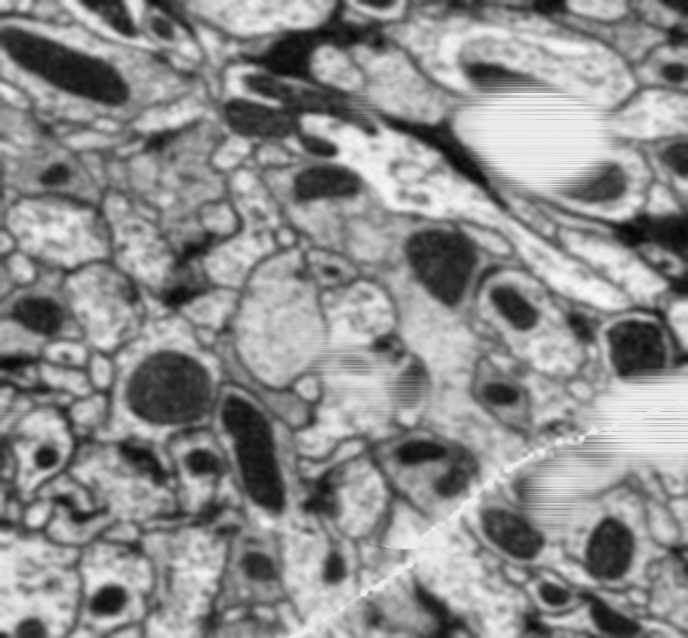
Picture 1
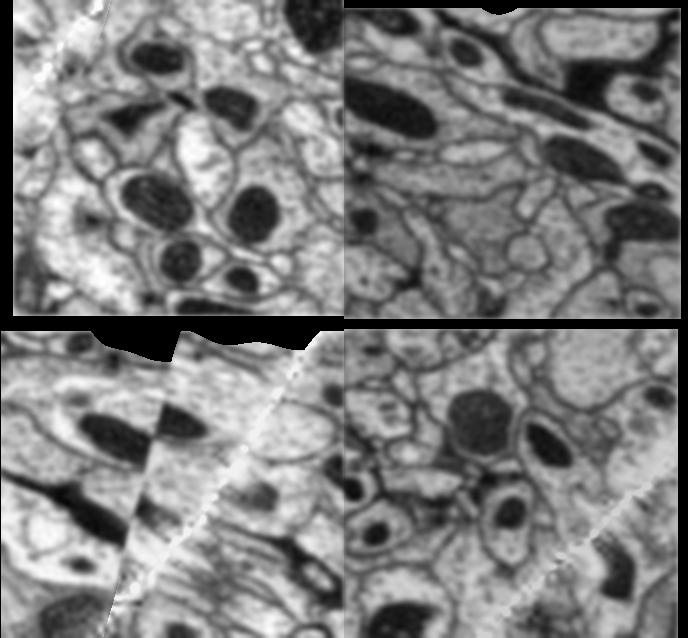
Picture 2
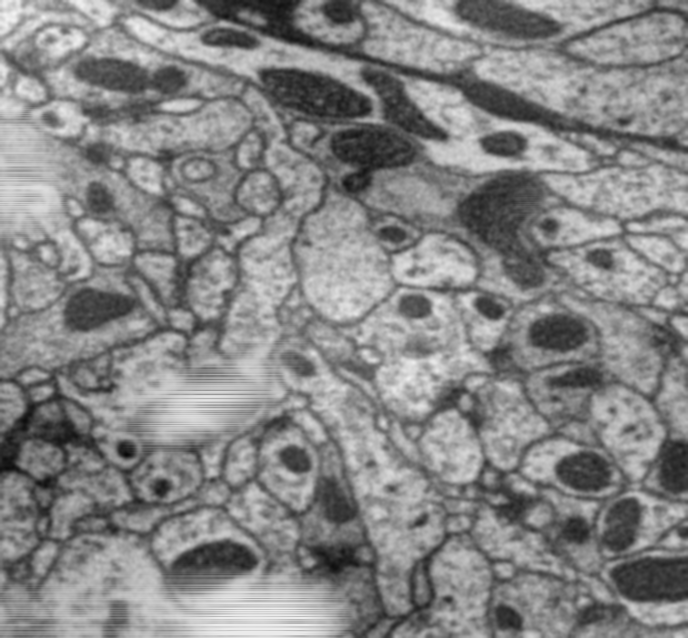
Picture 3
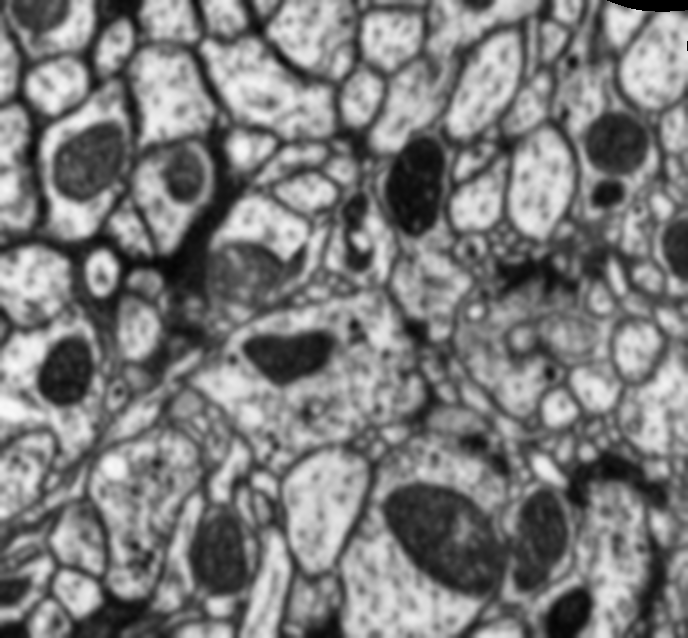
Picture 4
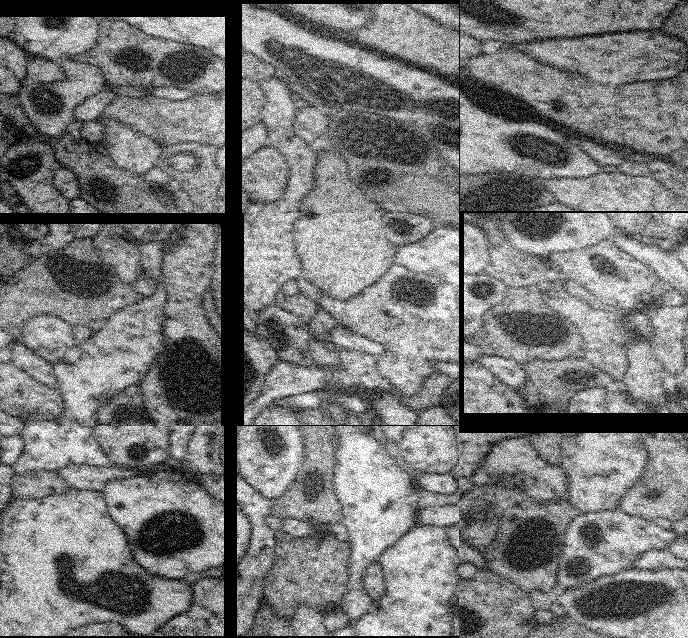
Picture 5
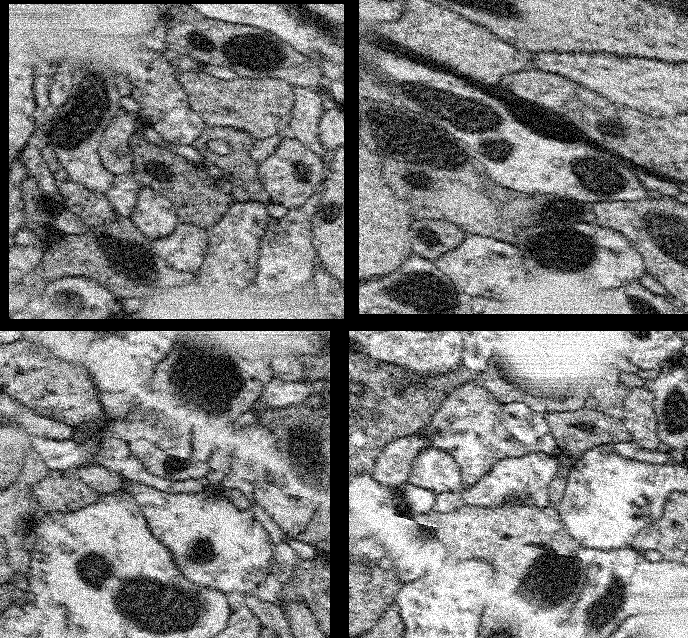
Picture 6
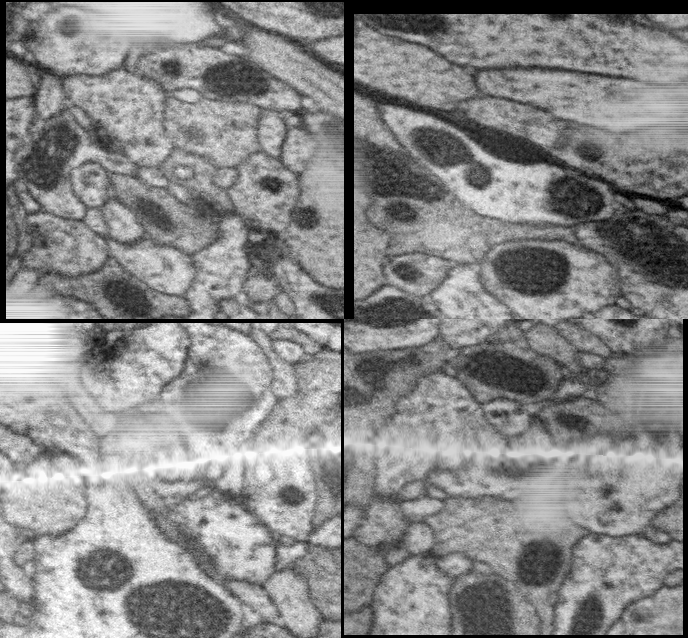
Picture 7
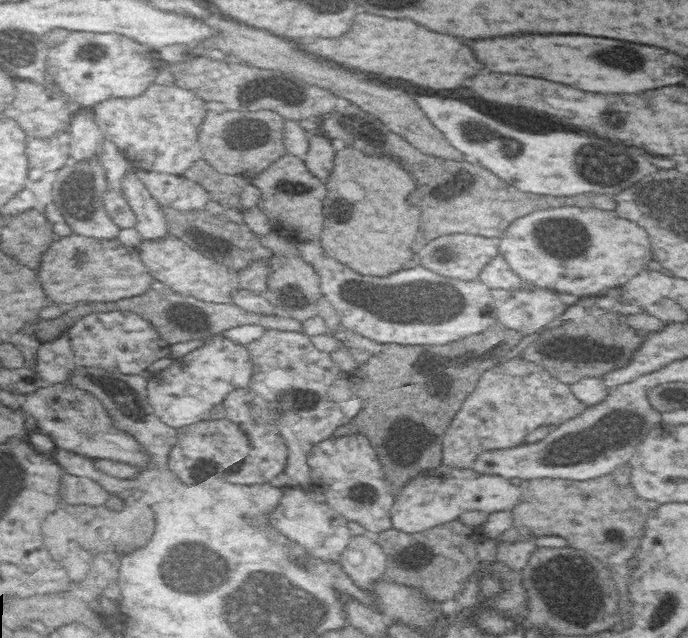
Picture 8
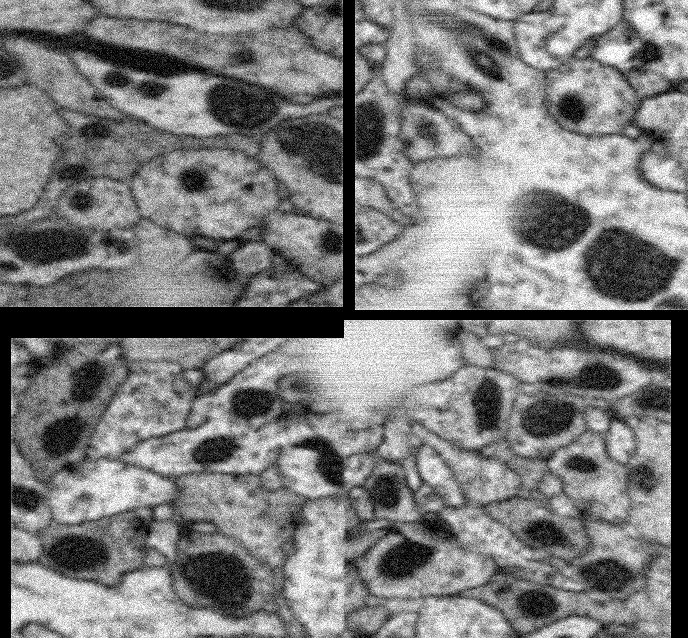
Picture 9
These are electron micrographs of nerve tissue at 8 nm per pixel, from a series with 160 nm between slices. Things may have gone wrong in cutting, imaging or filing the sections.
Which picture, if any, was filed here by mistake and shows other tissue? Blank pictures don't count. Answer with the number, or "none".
4

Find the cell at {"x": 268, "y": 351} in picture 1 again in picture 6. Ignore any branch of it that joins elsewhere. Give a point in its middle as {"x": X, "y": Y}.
{"x": 365, "y": 228}

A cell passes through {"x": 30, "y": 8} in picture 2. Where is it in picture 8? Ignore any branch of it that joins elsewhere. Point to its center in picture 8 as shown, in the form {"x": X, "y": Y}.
{"x": 497, "y": 274}

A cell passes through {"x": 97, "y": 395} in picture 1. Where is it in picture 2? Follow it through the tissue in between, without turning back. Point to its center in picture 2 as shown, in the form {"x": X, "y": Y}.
{"x": 427, "y": 446}

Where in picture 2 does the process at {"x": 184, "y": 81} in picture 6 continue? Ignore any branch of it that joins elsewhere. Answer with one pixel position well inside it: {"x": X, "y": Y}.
{"x": 440, "y": 179}

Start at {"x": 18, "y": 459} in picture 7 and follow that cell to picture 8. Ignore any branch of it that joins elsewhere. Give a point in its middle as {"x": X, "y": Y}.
{"x": 215, "y": 582}

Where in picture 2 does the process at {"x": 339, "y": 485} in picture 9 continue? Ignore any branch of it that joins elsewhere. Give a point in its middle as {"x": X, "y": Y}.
{"x": 210, "y": 168}

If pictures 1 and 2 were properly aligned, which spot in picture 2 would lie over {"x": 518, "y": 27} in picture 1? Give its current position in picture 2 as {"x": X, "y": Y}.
{"x": 150, "y": 389}

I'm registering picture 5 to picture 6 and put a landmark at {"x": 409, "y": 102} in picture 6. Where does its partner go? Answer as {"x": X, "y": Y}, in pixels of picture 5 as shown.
{"x": 374, "y": 99}

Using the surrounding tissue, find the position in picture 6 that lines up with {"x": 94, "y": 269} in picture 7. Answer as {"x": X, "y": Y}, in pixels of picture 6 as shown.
{"x": 118, "y": 238}

